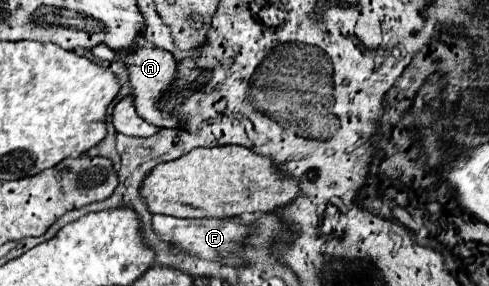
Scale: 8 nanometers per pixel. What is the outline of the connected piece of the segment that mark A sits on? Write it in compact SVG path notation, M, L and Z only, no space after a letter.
M97 44L95 48L91 48L91 54L93 54L95 58L99 58L99 60L109 60L109 62L121 60L121 62L125 64L127 74L129 74L131 94L135 96L137 114L139 114L145 122L149 122L149 124L153 124L153 126L157 126L157 128L161 128L161 126L177 126L177 124L179 124L177 118L171 118L171 116L167 116L167 114L163 114L163 112L157 110L157 100L159 100L159 96L167 90L167 86L173 82L175 70L177 70L177 62L175 62L175 58L171 56L171 52L165 52L163 48L139 46L139 44L137 44L137 48L129 48L129 50L113 50L113 48L105 46L105 44Z

